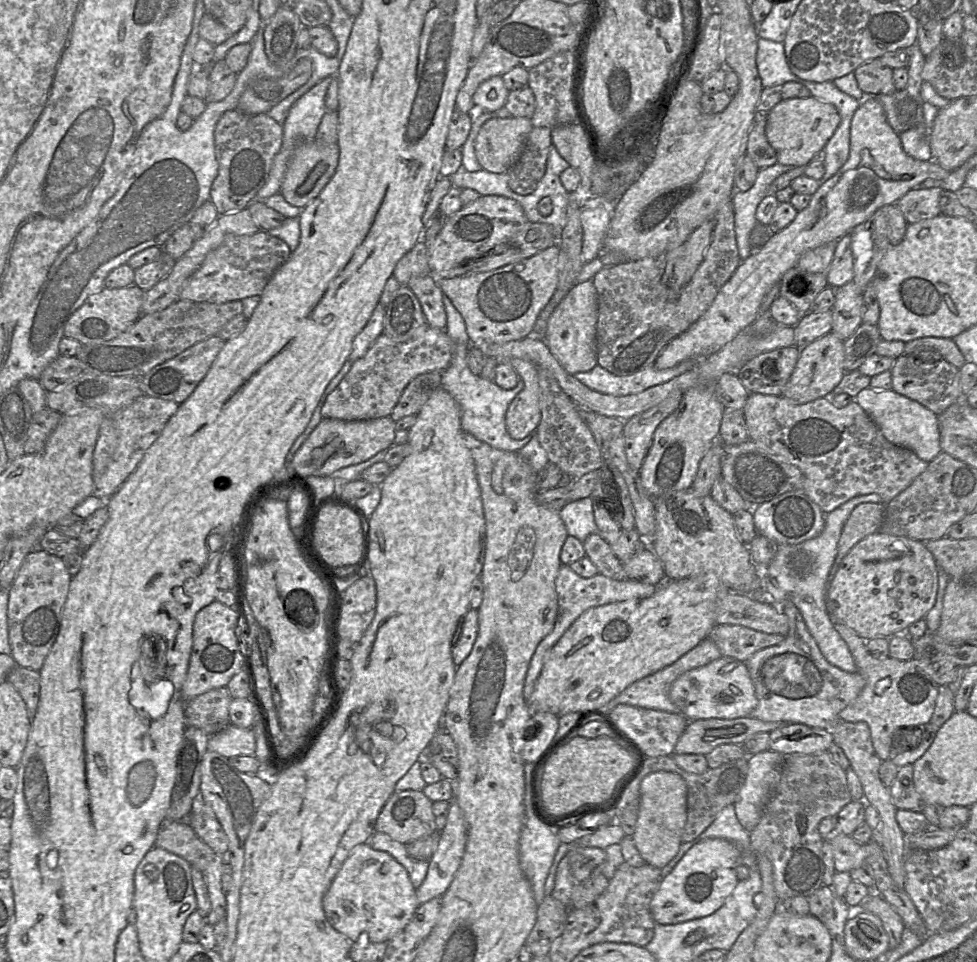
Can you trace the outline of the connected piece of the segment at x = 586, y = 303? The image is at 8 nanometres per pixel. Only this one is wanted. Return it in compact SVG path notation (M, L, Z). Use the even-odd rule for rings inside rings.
M592 280L576 283L550 315L543 339L552 354L569 374L589 371L598 364L597 319L597 290Z

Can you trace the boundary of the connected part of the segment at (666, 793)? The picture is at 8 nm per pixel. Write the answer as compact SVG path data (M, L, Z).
M673 772L648 774L640 785L638 820L632 839L646 864L662 869L677 854L687 820L687 787L683 778Z

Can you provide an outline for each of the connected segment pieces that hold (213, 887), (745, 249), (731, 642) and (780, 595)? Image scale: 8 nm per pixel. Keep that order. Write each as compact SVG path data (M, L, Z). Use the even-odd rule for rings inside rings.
M165 820L158 831L155 846L182 857L190 863L191 867L195 867L201 871L210 898L210 911L208 915L205 916L206 922L210 925L215 925L220 920L226 919L226 893L223 892L221 887L223 869L222 856L204 843L190 825L183 821Z
M776 163L759 170L754 185L747 191L735 190L732 202L735 215L735 232L738 252L742 260L752 254L750 234L757 224L756 209L764 197L768 195L771 183L781 174L795 168L792 165Z
M716 624L709 632L721 656L747 661L755 652L780 644L785 636L767 634L742 625Z
M878 494L853 497L825 514L824 528L817 537L796 545L778 545L777 552L769 564L755 565L761 582L761 590L769 596L768 603L778 605L786 600L791 601L800 611L810 635L815 640L824 658L833 666L848 673L855 673L858 670L848 645L835 629L828 613L826 590L843 527L852 511L863 503L883 503L883 501ZM802 557L806 557L810 562L810 570L805 574L793 568L793 562Z

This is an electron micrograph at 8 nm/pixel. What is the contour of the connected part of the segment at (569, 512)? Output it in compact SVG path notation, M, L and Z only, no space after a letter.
M591 497L570 501L559 512L567 533L584 542L592 533L599 532L593 512Z

